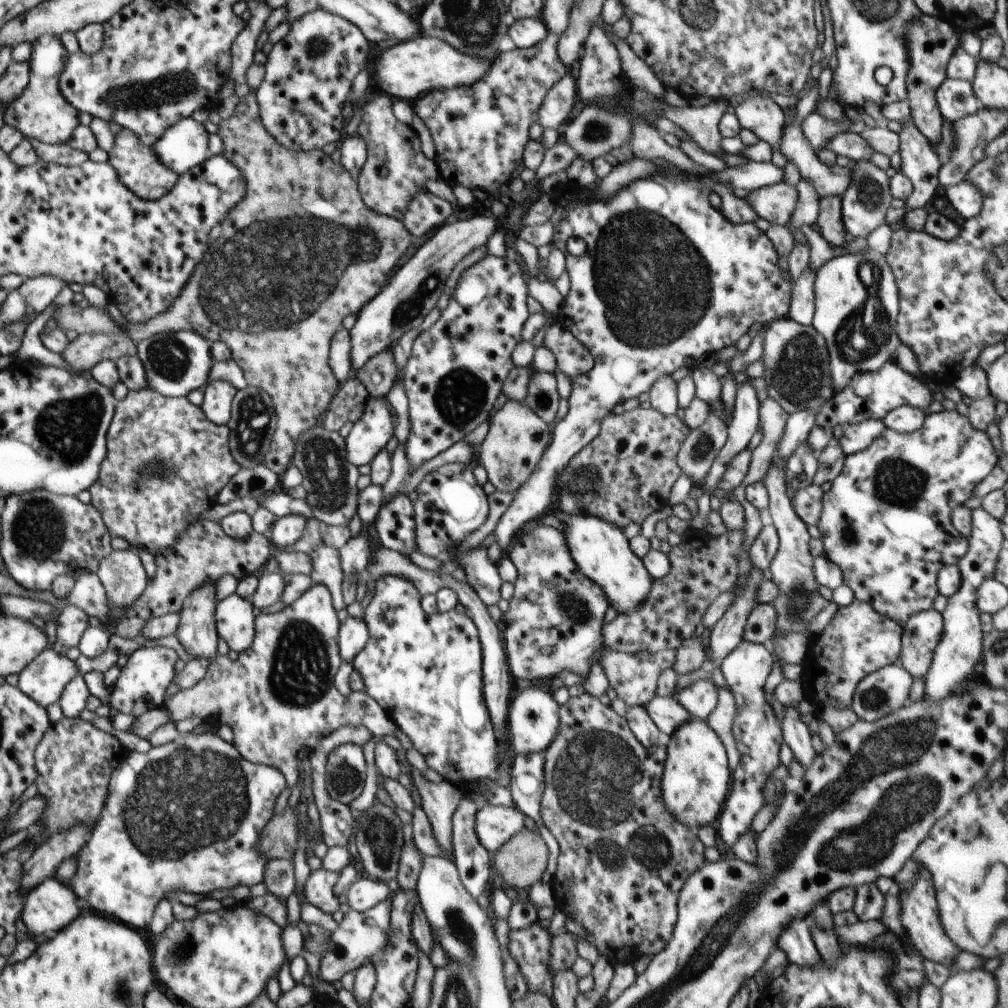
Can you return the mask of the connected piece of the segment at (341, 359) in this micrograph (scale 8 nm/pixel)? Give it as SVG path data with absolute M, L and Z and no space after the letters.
M342 326L332 336L329 348L329 365L339 384L346 382L353 375L350 353L350 332Z

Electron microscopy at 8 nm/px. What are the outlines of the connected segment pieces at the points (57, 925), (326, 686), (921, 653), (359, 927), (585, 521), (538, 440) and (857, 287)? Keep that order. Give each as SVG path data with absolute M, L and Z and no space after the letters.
M54 877L43 880L25 896L22 922L33 936L53 935L66 928L78 914L82 914L76 906L77 898L68 884L65 885Z
M314 583L298 600L293 601L290 606L285 606L279 612L274 614L267 614L256 616L255 618L255 638L254 643L248 652L239 652L238 659L232 660L228 655L216 654L215 658L211 660L210 666L206 676L195 684L194 686L181 690L177 694L170 696L168 700L163 704L163 708L166 708L170 721L173 723L180 722L190 716L200 716L204 722L212 723L215 728L222 724L228 725L233 732L233 744L237 750L237 753L242 754L247 760L254 761L256 764L264 764L266 766L272 766L278 768L284 778L286 778L288 788L294 788L298 782L298 764L296 764L297 754L301 749L310 748L313 749L316 744L320 742L328 734L332 734L335 730L338 730L343 726L364 726L370 734L373 734L375 739L380 739L385 734L394 736L394 732L398 732L399 728L394 724L394 721L386 714L386 711L374 700L370 698L364 691L353 691L348 697L343 696L334 686L334 676L338 672L341 664L341 656L339 653L338 637L339 637L339 626L338 616L336 615L337 609L333 605L333 598L331 592L325 584Z
M934 608L912 615L902 626L898 663L914 679L925 678L942 633L943 616Z
M386 898L366 912L350 910L345 914L338 928L331 932L328 950L320 960L320 973L318 974L320 981L338 986L340 978L346 972L356 971L364 963L370 961L371 956L374 956L378 950L382 950L388 944L391 906L392 899Z
M573 514L565 521L562 532L580 572L600 585L610 606L614 606L620 615L636 610L648 598L653 578L642 559L632 552L629 539L621 528L588 514Z
M508 399L506 403L489 420L488 433L479 447L479 464L487 472L488 480L498 491L517 492L517 490L530 478L530 475L537 469L542 455L552 440L551 426L542 420L542 417L532 410L526 403Z
M867 248L866 251L854 254L847 253L843 256L830 259L815 272L814 294L815 313L813 314L812 326L825 338L829 350L833 387L837 390L837 392L841 391L844 387L847 387L850 382L856 382L859 377L869 376L870 372L880 370L884 364L892 360L892 353L896 350L896 347L902 343L896 332L897 316L899 315L899 292L895 276L886 262L885 255Z

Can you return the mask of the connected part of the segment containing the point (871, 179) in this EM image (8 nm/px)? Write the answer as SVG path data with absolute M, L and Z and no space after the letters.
M856 161L852 166L851 183L843 195L841 195L841 211L843 223L850 238L866 238L873 230L883 225L886 212L893 200L889 189L889 178L883 171L871 161Z

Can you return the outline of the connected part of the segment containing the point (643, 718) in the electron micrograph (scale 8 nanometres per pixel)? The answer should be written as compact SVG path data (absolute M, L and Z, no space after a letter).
M644 705L629 707L625 714L630 730L634 736L646 747L666 747L669 743L668 735L660 732L656 723L650 718Z

